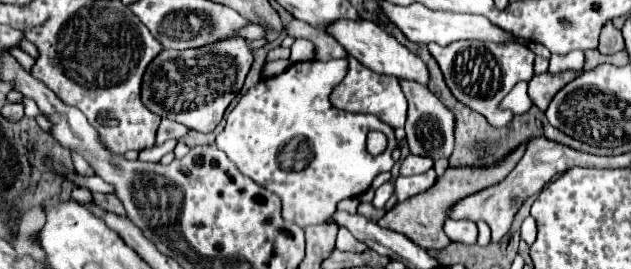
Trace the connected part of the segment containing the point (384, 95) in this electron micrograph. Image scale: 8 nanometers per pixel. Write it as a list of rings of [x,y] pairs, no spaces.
[[[348,58],[350,68],[346,78],[332,90],[330,94],[330,102],[340,108],[340,110],[348,110],[348,112],[368,112],[368,114],[376,114],[382,118],[382,122],[386,122],[392,128],[402,128],[406,122],[406,110],[408,110],[408,102],[400,90],[400,82],[396,76],[386,76],[386,74],[376,74],[370,72],[366,66],[362,66],[356,58]]]

